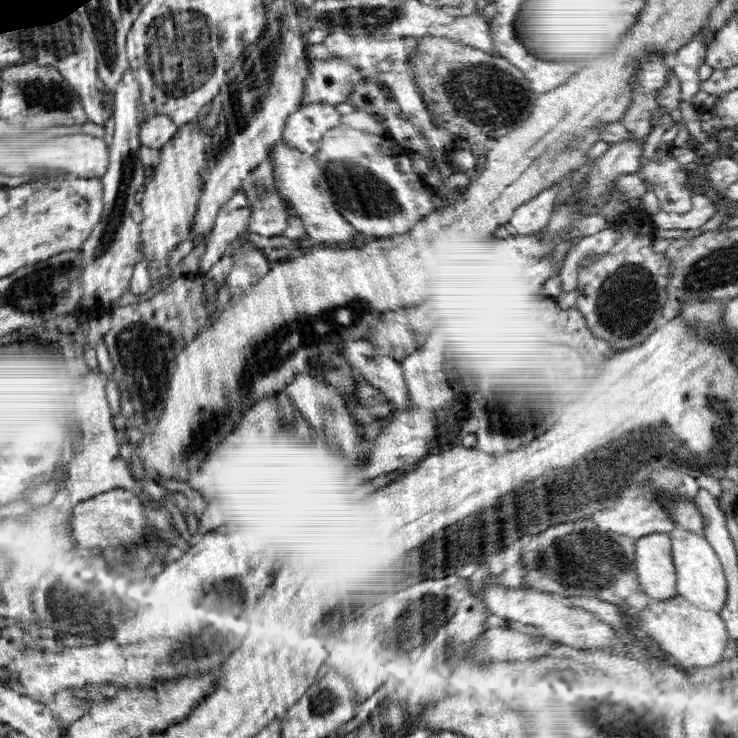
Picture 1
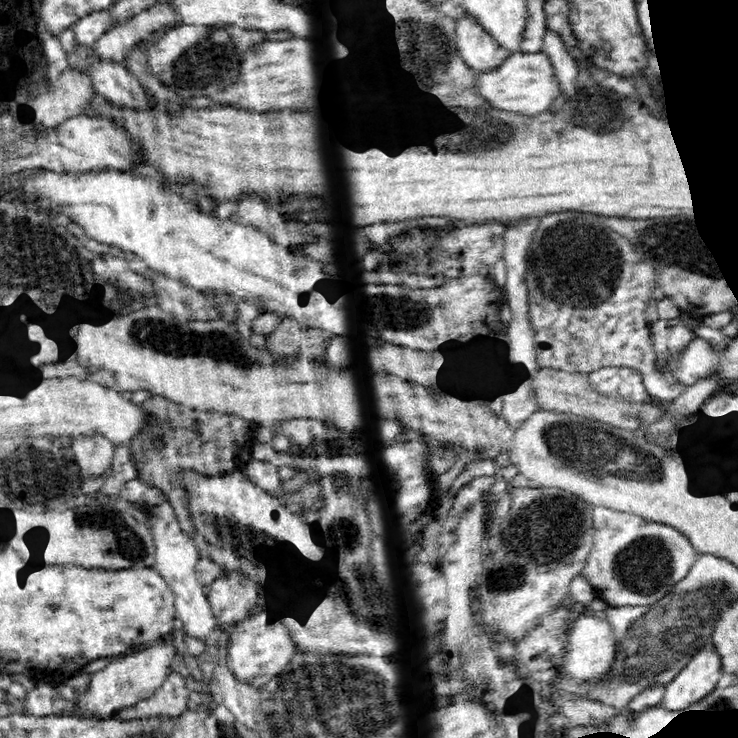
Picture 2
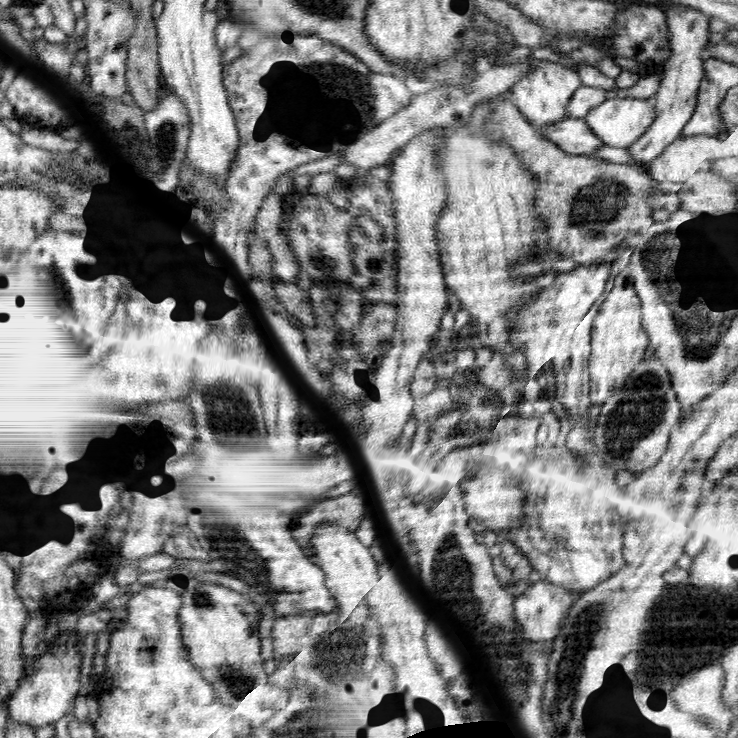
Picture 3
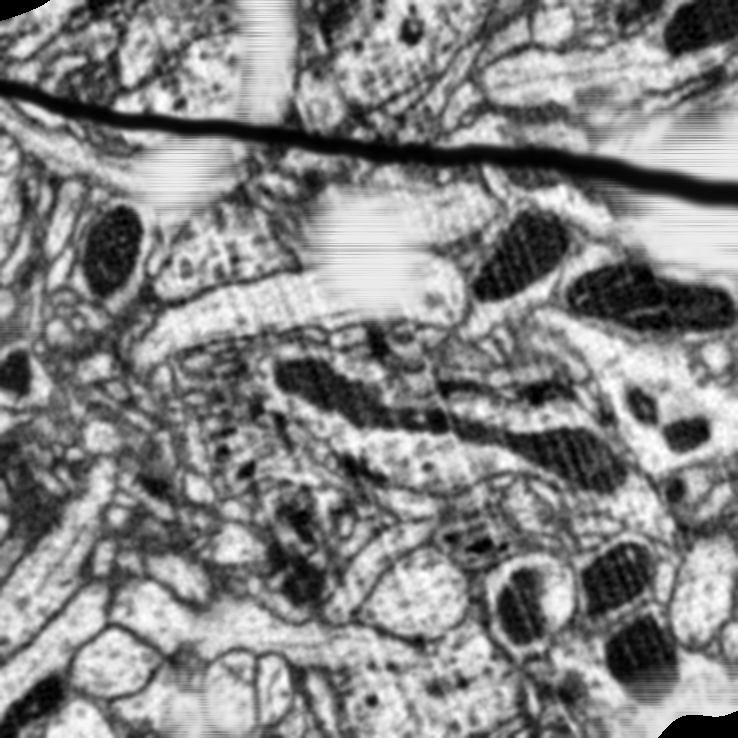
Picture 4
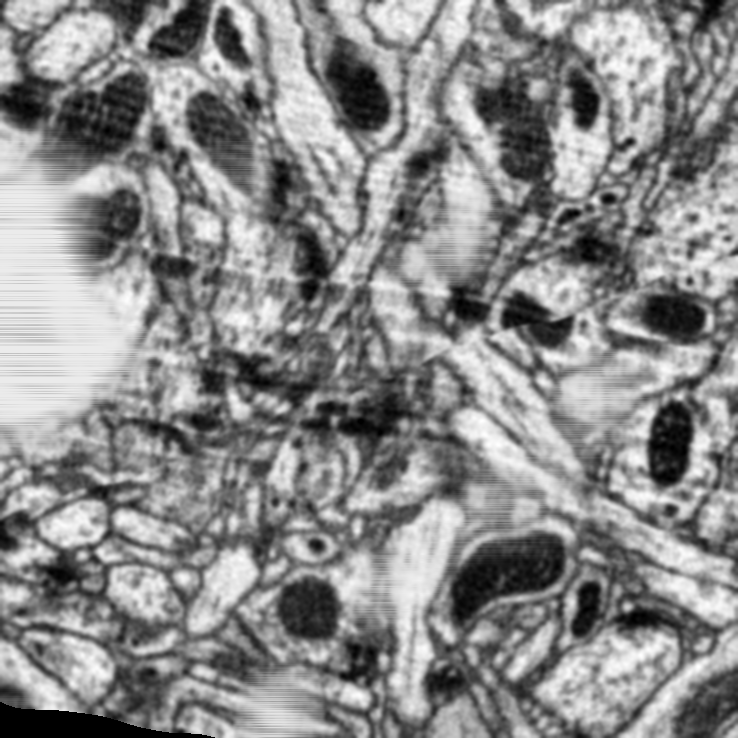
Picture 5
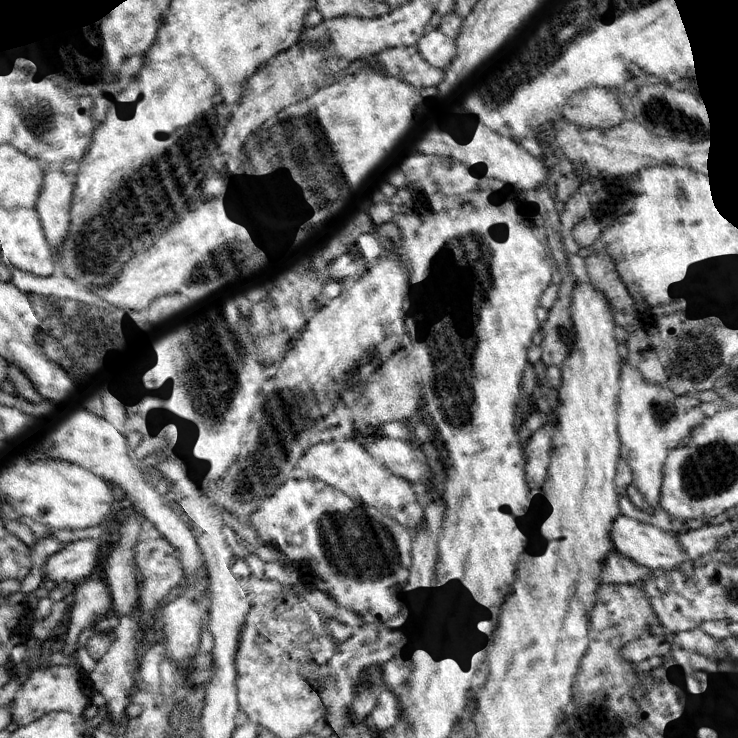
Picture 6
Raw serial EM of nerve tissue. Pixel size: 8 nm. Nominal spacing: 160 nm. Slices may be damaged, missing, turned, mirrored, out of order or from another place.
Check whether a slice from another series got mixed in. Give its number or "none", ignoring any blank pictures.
none

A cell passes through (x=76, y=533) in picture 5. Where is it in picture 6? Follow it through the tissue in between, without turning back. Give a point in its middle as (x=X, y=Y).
(x=16, y=235)

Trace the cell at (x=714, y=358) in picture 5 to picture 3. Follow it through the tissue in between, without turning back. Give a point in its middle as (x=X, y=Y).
(x=142, y=366)

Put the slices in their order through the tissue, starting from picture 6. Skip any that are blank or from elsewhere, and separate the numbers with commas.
6, 1, 2, 3, 5, 4

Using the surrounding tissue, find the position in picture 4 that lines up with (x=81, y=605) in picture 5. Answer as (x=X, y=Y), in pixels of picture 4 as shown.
(x=142, y=718)

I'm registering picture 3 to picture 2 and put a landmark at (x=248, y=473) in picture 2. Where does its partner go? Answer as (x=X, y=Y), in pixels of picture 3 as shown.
(x=279, y=510)

